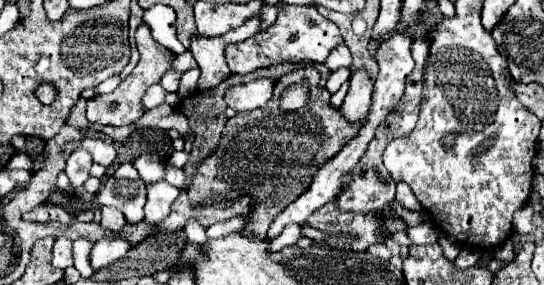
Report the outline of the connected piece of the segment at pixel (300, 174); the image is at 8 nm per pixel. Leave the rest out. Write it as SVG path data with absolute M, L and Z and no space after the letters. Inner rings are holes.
M314 66L298 68L276 82L274 96L266 106L250 112L238 112L236 116L228 118L216 152L196 164L194 180L188 188L188 198L192 206L204 206L210 198L254 198L254 206L248 212L248 222L242 232L250 238L266 240L266 230L270 222L290 202L294 202L294 198L306 192L306 186L310 186L312 176L330 158L334 158L334 154L338 154L342 146L350 142L354 134L358 134L360 128L362 124L348 124L340 116L340 110L330 108L330 92L318 86L318 72ZM296 82L308 82L310 102L302 110L284 112L278 104L280 96L284 88Z

